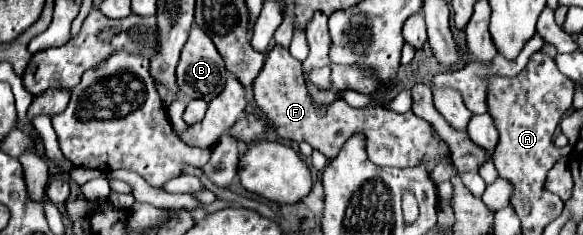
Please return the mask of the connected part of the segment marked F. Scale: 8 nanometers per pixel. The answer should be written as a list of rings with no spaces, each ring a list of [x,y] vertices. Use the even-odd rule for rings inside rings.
[[[274,45],[268,55],[260,75],[252,83],[254,101],[260,111],[276,131],[278,137],[302,143],[306,141],[312,149],[324,153],[328,159],[334,159],[342,145],[354,135],[362,133],[366,137],[368,159],[378,167],[416,167],[426,165],[430,173],[438,163],[452,163],[448,145],[438,139],[434,129],[416,117],[412,111],[398,115],[392,111],[382,111],[382,107],[354,109],[344,101],[334,101],[318,105],[306,91],[306,81],[302,77],[302,63],[290,55],[282,45]]]

